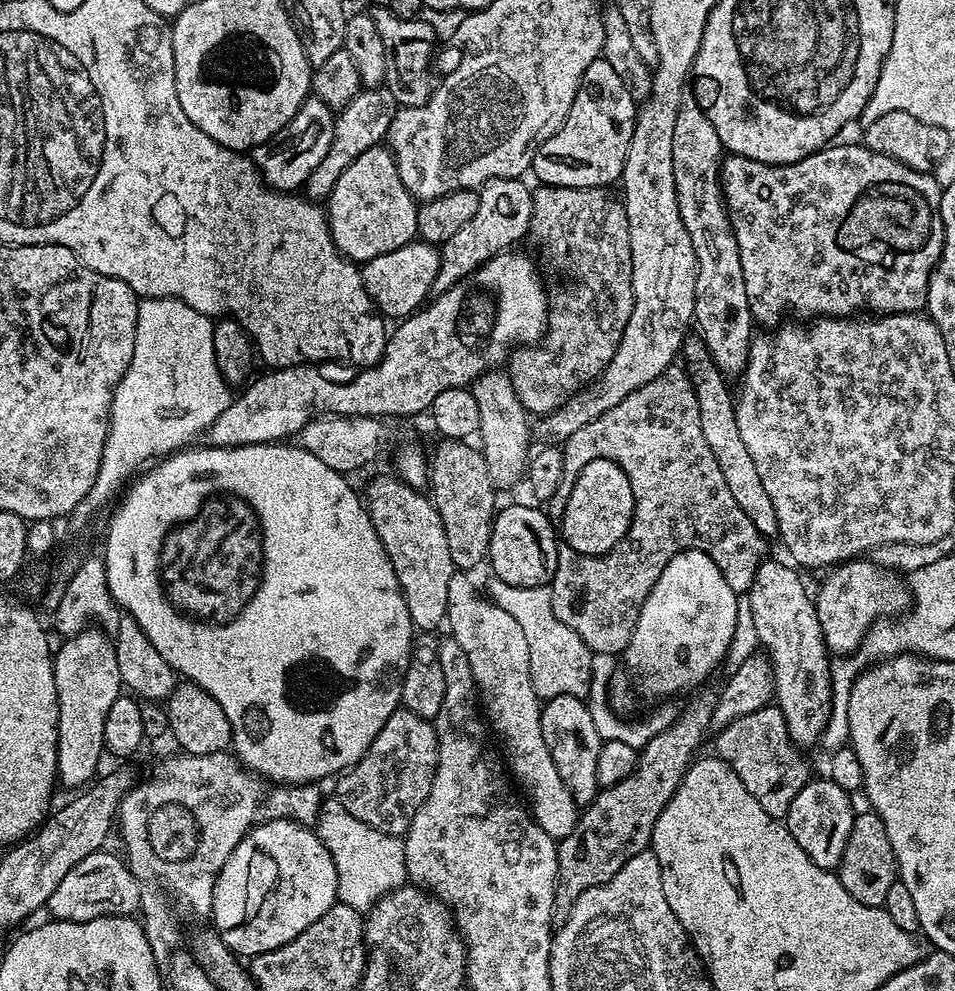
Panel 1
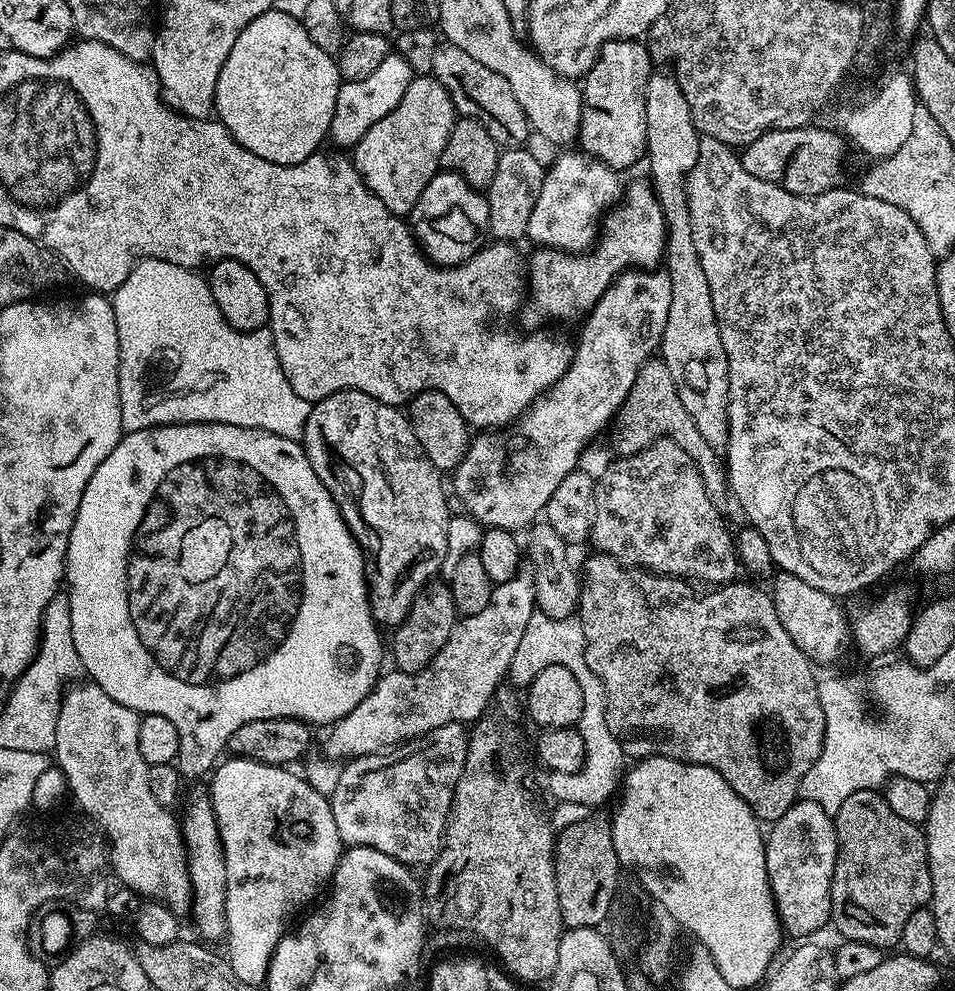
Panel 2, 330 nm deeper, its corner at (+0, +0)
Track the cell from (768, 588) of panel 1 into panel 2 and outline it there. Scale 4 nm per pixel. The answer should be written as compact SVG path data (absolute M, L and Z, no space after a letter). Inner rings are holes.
M668 70L653 71L646 86L646 165L652 171L650 178L664 208L666 271L672 279L670 318L666 318L666 330L658 352L678 386L682 406L686 406L690 418L694 418L694 426L698 426L702 438L706 438L712 448L724 450L728 447L728 359L714 314L714 298L710 298L710 282L706 282L702 258L698 258L698 250L694 250L686 187L688 171L698 158L701 135L690 114L690 102L686 102L686 94L682 94L682 86L678 86L675 75Z

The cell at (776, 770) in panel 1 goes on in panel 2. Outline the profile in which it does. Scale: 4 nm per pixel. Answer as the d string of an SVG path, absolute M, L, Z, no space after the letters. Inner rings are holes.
M593 551L591 555L584 564L584 572L582 568L578 619L584 631L586 662L602 682L606 694L606 726L610 726L610 734L618 738L625 757L665 756L680 760L683 764L710 766L718 770L718 774L722 774L722 778L726 778L732 789L752 807L757 820L771 822L782 818L782 814L786 814L786 810L796 803L802 778L806 778L806 770L810 770L810 766L814 766L820 757L824 745L824 715L818 676L812 673L813 661L802 650L798 650L798 646L794 646L794 638L790 638L782 622L778 622L771 595L765 589L763 592L752 584L741 582L729 582L711 590L695 592L691 583L679 578L647 572L644 568L629 568L604 552Z

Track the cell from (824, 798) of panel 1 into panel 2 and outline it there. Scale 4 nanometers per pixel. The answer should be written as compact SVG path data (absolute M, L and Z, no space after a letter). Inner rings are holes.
M797 799L796 803L782 814L782 818L771 821L766 832L764 853L768 881L772 897L776 899L776 913L780 916L780 927L796 938L808 938L832 918L832 875L836 865L836 822L827 812L809 800Z

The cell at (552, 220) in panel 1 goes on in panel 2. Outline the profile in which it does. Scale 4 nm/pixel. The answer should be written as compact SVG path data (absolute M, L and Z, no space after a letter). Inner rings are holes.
M649 358L638 370L638 378L634 378L634 386L615 417L611 432L612 448L620 458L638 454L656 440L672 440L678 446L682 446L682 450L690 454L694 466L698 466L698 474L702 474L706 494L710 502L714 502L721 516L731 518L741 515L740 504L728 486L725 465L721 457L720 460L716 457L719 456L717 449L712 448L710 442L702 438L698 426L694 426L694 418L690 418L686 406L682 406L682 398L678 398L678 386L663 358Z

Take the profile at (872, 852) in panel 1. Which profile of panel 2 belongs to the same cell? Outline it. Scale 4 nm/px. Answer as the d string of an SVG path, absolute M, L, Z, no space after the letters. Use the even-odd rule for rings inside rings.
M870 788L850 794L834 813L834 819L836 865L830 890L831 923L836 924L845 941L868 943L881 950L895 949L910 914L932 898L928 841L923 827L898 818L883 795Z

